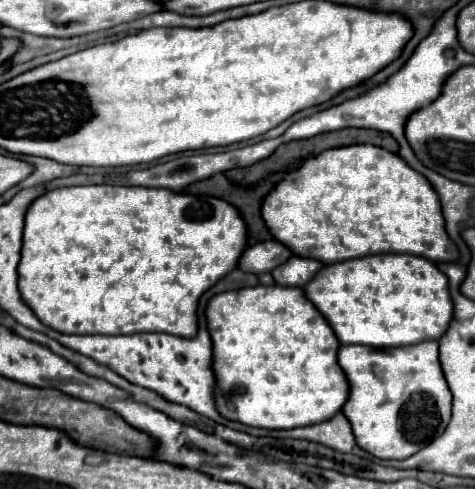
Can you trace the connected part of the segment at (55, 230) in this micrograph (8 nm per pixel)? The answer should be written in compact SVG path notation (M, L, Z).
M59 187L37 197L27 211L19 261L19 291L33 313L61 333L123 335L159 331L195 337L199 329L199 297L237 269L245 247L247 225L239 209L217 197L201 199L155 187Z

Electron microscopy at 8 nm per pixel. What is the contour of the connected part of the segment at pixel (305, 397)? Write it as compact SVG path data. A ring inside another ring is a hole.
M257 285L219 293L207 303L207 325L215 349L215 399L223 417L251 427L293 429L299 425L313 425L315 421L327 421L327 417L343 409L349 397L349 381L337 363L341 343L325 317L305 297L303 289Z

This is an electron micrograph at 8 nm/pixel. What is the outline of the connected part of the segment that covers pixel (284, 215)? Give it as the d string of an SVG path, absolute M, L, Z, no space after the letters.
M349 145L349 147L339 147L339 149L329 149L323 151L317 157L309 157L307 161L301 163L301 167L293 169L283 181L277 183L277 187L265 197L263 203L263 219L269 227L269 231L273 233L273 237L281 243L285 243L291 251L295 251L295 255L301 257L311 257L317 259L325 265L329 263L339 263L339 261L347 261L347 259L357 259L357 257L365 257L365 255L377 255L377 253L409 253L409 255L419 255L425 259L431 259L433 263L443 263L443 261L457 261L459 259L459 249L457 245L449 239L447 231L445 231L445 221L443 221L443 207L439 201L439 195L435 193L435 189L431 187L431 183L415 169L411 169L399 155L375 147L375 145Z

